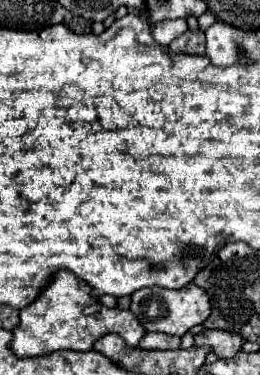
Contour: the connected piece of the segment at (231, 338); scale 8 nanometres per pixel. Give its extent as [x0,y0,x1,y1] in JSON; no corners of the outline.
[193,330,243,358]

